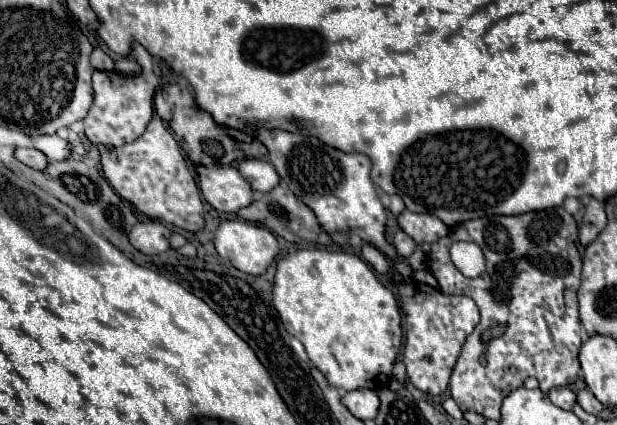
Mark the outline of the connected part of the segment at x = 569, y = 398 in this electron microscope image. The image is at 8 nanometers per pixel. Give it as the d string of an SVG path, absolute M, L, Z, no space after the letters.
M561 387L561 389L551 389L549 391L549 399L561 407L561 409L573 409L575 405L575 393L569 387Z

